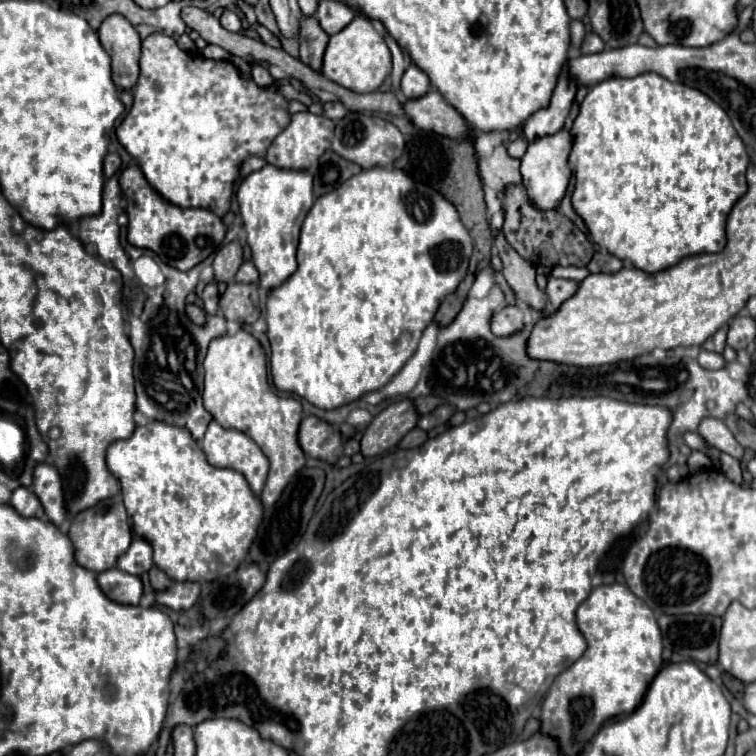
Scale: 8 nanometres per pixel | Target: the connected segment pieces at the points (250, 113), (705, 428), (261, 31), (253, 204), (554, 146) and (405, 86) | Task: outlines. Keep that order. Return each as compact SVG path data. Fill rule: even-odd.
M152 33L142 41L140 79L132 95L134 105L116 129L118 141L136 159L148 183L164 199L170 199L178 207L208 209L218 217L224 217L230 209L238 165L250 155L264 157L266 147L290 121L286 99L278 93L276 85L262 89L252 79L244 79L230 61L214 61L186 53L172 37L162 33Z
M710 417L702 419L702 423L698 425L698 433L704 437L706 443L716 447L718 451L726 451L736 459L744 455L744 447L734 439L734 435L730 433L730 429L724 425L722 419L710 419Z
M256 23L254 25L254 29L256 29L256 33L260 35L260 39L266 43L266 45L270 45L270 47L276 47L276 49L280 49L282 47L282 43L280 43L280 39L274 35L274 33L270 33L262 23Z
M264 165L240 183L236 199L246 229L246 241L252 249L252 261L260 273L260 285L270 291L284 283L298 267L296 247L300 227L314 205L312 173L308 169L280 169Z
M566 127L554 135L536 137L528 143L528 151L522 157L520 171L522 171L522 183L526 185L528 195L538 209L554 209L560 205L562 195L566 193L568 181L572 175L568 169L568 155L570 155L572 143L574 143L574 137Z
M414 63L406 67L402 77L402 93L406 99L422 97L428 91L428 85L430 85L430 79L422 69L418 69Z

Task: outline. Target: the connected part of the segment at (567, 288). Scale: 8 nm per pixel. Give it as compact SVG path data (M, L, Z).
M550 277L548 287L546 287L546 297L548 297L550 305L554 309L558 309L566 299L570 299L570 295L574 295L574 291L578 291L578 283L576 281Z

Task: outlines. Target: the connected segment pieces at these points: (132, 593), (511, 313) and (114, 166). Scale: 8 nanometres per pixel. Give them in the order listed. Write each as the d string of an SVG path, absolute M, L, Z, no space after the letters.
M118 567L98 573L98 585L108 599L126 605L138 605L142 597L142 581L136 575L130 575Z
M518 305L502 307L492 317L492 331L498 337L510 337L524 329L524 315Z
M108 153L104 159L104 175L110 179L110 175L116 175L120 169L120 157L116 153Z

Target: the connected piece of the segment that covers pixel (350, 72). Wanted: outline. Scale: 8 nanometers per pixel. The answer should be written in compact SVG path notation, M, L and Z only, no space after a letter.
M354 17L354 21L348 27L330 37L322 63L322 73L328 79L358 93L376 91L382 85L382 81L390 75L390 69L392 57L384 43L384 37L370 25L366 17Z

